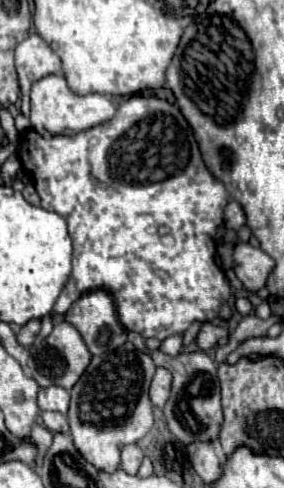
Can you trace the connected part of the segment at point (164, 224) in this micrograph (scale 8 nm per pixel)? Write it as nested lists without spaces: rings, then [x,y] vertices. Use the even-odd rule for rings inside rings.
[[[134,95],[130,99],[126,99],[116,115],[102,123],[102,125],[96,125],[92,129],[86,129],[82,133],[76,133],[76,135],[58,135],[58,137],[50,137],[50,139],[44,139],[40,137],[34,129],[26,131],[22,137],[20,137],[20,147],[18,147],[18,157],[22,161],[22,165],[32,173],[34,177],[34,187],[36,187],[36,193],[40,195],[42,199],[42,207],[44,209],[50,209],[54,213],[58,213],[60,217],[66,217],[66,225],[68,225],[68,233],[72,237],[72,245],[74,245],[74,253],[72,253],[72,273],[70,273],[70,279],[64,287],[64,295],[70,297],[70,301],[58,301],[56,303],[56,313],[66,313],[68,307],[86,291],[92,291],[92,289],[106,289],[106,293],[110,293],[110,297],[114,297],[114,305],[116,305],[116,313],[118,313],[118,319],[122,321],[122,325],[128,329],[128,331],[136,331],[140,333],[142,337],[156,337],[156,339],[166,339],[170,335],[182,335],[194,321],[200,321],[200,323],[206,323],[206,321],[212,321],[218,317],[218,311],[222,307],[222,303],[226,303],[230,299],[230,285],[222,273],[222,269],[216,265],[216,245],[214,245],[214,231],[218,225],[222,225],[222,211],[224,211],[224,205],[228,203],[228,193],[226,193],[226,187],[222,185],[222,181],[218,181],[204,165],[202,161],[202,155],[200,155],[200,149],[198,149],[198,143],[194,139],[194,133],[188,125],[188,121],[184,119],[184,115],[180,113],[180,109],[164,99],[158,99],[158,97],[142,97],[142,95]],[[182,153],[188,153],[188,161],[182,169]],[[168,233],[172,235],[174,243],[168,243]]]

